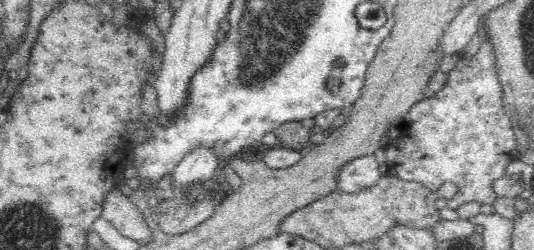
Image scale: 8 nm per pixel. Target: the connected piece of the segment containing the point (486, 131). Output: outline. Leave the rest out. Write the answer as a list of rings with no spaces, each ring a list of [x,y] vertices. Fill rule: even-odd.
[[[485,39],[485,41],[481,43],[481,47],[479,47],[479,53],[473,55],[472,57],[460,58],[455,67],[448,73],[447,81],[445,82],[445,85],[443,86],[443,89],[441,89],[441,91],[435,92],[435,94],[431,97],[419,100],[416,105],[410,109],[409,113],[405,115],[403,119],[403,125],[401,126],[400,136],[398,137],[398,139],[395,139],[395,141],[393,141],[393,147],[386,150],[386,163],[389,172],[392,175],[395,175],[399,179],[405,181],[417,181],[419,183],[422,183],[427,189],[430,189],[433,192],[439,191],[439,187],[441,187],[441,185],[443,185],[443,183],[445,183],[446,181],[452,181],[453,183],[455,183],[458,191],[451,199],[436,199],[436,206],[439,210],[443,209],[444,207],[456,210],[459,205],[468,201],[479,201],[482,204],[487,203],[493,205],[495,198],[497,198],[498,195],[494,192],[492,183],[506,175],[506,167],[513,161],[513,159],[515,159],[513,153],[518,147],[517,141],[515,141],[515,133],[513,133],[513,129],[511,129],[512,126],[513,125],[511,125],[511,119],[509,119],[509,116],[507,115],[507,108],[505,105],[503,105],[503,90],[501,87],[501,82],[498,78],[496,54],[491,41]]]

